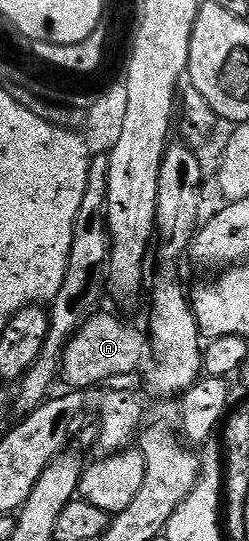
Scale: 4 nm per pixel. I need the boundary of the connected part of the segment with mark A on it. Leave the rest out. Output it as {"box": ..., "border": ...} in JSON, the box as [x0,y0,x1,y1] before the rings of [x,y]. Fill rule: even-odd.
{"box":[61,311,153,391],"border":[[[96,311],[71,337],[63,352],[61,381],[71,391],[82,391],[102,386],[110,377],[127,377],[152,360],[153,354],[146,332],[122,325],[111,313]],[[147,361],[147,363],[146,363]],[[143,365],[143,366],[142,366]]]}

